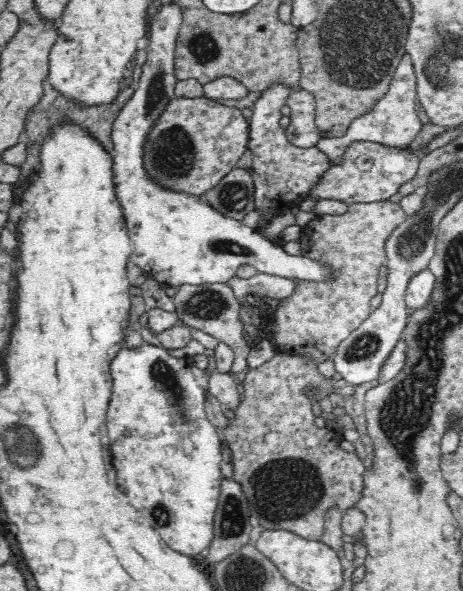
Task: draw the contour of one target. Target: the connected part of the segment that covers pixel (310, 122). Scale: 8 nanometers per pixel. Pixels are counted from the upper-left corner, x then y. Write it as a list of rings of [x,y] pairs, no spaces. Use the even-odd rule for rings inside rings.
[[[300,88],[288,97],[290,123],[284,128],[288,141],[297,148],[317,147],[322,134],[316,125],[316,96],[314,92]]]

